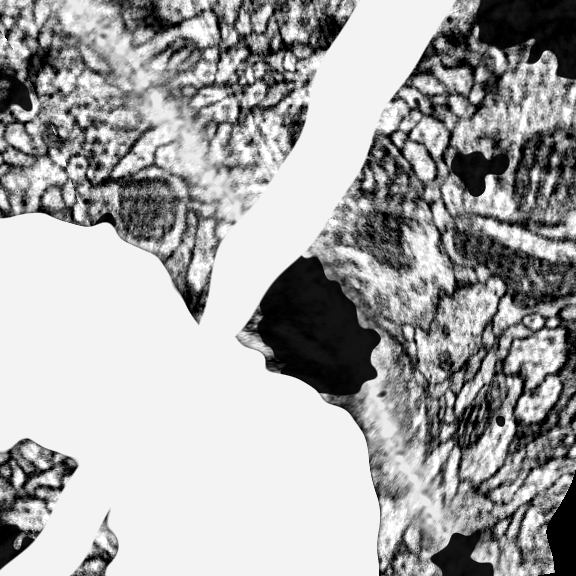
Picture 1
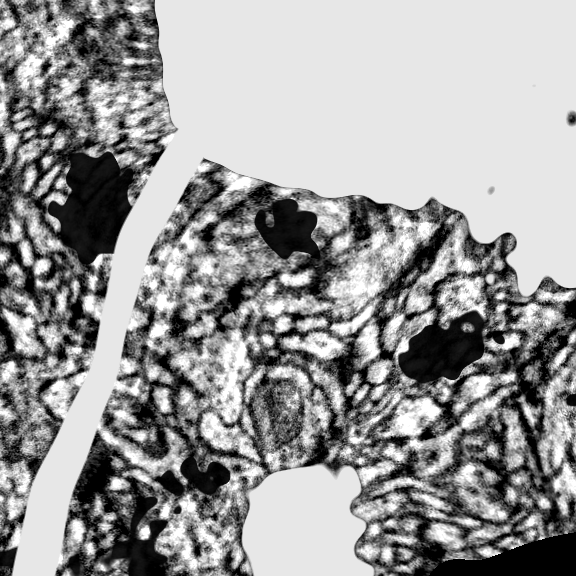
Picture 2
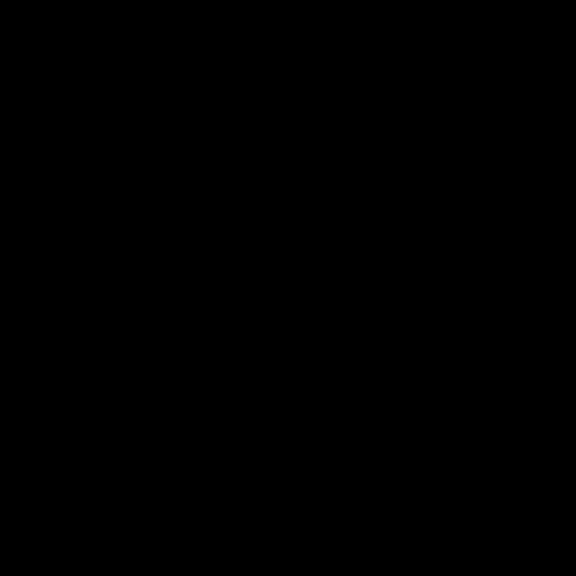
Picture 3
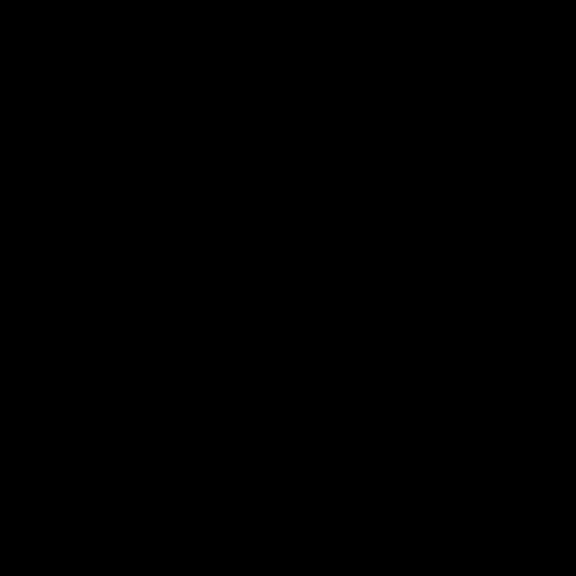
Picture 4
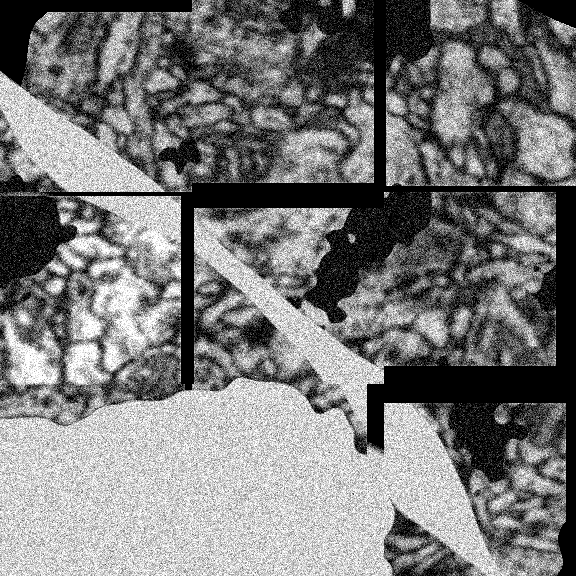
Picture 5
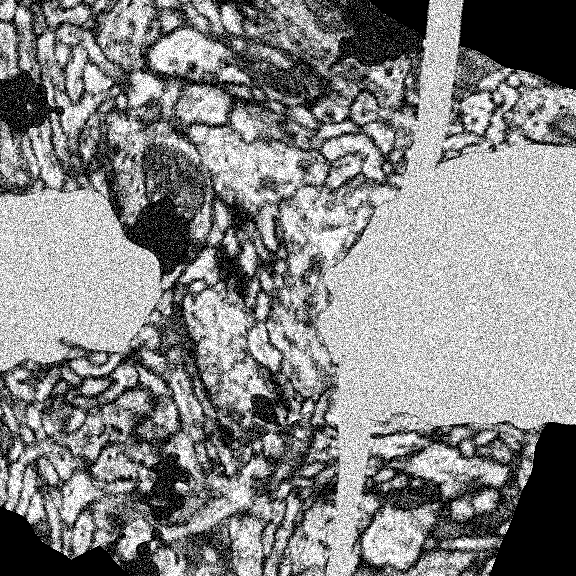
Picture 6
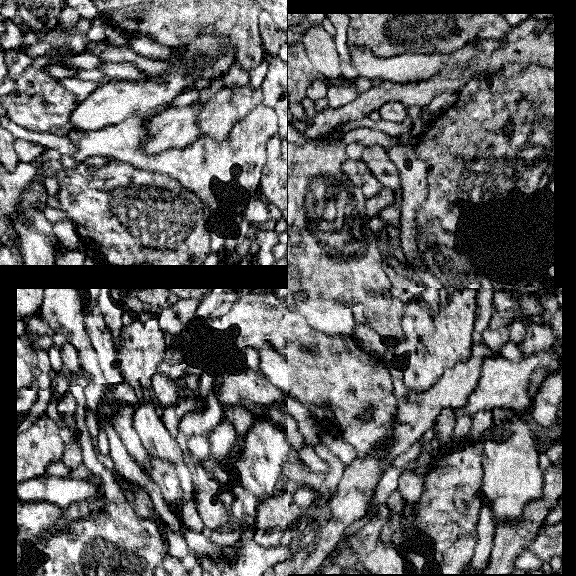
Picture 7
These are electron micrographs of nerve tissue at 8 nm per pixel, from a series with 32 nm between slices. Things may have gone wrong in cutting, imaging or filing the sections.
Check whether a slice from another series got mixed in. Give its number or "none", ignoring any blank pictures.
none

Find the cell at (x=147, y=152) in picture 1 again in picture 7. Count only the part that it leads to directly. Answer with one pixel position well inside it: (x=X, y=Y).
(x=171, y=129)

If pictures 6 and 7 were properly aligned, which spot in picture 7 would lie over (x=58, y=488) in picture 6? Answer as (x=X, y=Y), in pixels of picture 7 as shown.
(x=235, y=575)

